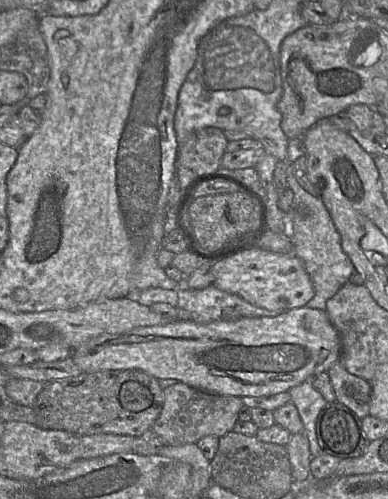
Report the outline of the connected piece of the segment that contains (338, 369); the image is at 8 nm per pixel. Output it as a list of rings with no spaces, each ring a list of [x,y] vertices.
[[[340,361],[333,364],[327,373],[334,390],[335,401],[351,409],[361,419],[369,416],[371,382],[348,372]]]

